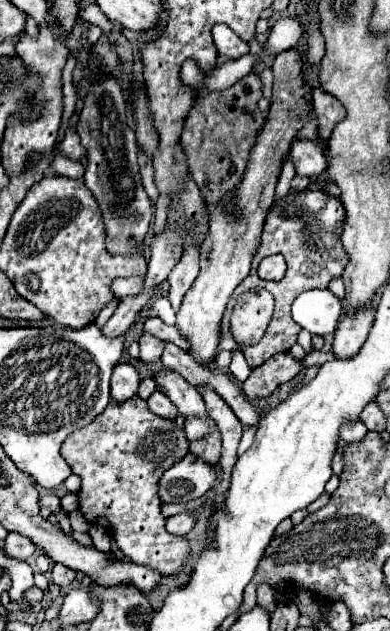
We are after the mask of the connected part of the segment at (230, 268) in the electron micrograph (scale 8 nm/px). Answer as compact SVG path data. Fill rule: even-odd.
M285 50L275 56L273 62L273 96L269 116L259 132L257 144L251 150L247 170L243 174L241 184L235 190L235 214L227 214L225 208L215 208L209 220L209 234L201 244L201 272L189 292L185 294L179 310L177 310L177 330L189 342L187 354L201 360L201 366L211 366L219 344L219 324L225 310L225 304L237 284L249 274L251 258L259 246L261 230L269 208L273 206L275 184L281 172L281 162L289 154L291 142L301 128L303 120L307 118L305 100L301 92L303 78L303 64L297 50Z

